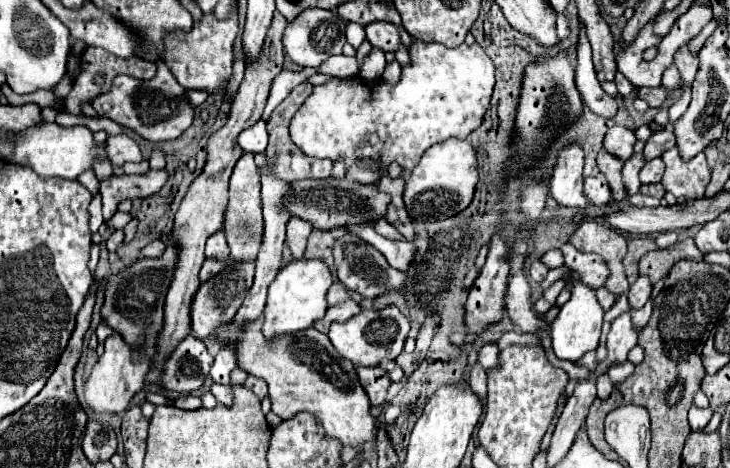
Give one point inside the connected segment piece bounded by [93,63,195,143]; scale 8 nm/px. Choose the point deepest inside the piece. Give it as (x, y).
(152, 109)

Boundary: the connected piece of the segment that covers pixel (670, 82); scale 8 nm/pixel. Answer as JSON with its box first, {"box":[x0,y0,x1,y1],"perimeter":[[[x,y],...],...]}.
{"box":[663,65,681,87],"perimeter":[[[669,65],[669,67],[665,69],[665,73],[663,73],[663,85],[665,85],[665,87],[681,87],[681,77],[679,77],[677,67]]]}

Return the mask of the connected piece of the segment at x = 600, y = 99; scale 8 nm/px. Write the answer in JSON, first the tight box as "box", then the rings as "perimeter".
{"box":[575,25,617,119],"perimeter":[[[581,25],[581,43],[579,43],[579,51],[577,51],[577,75],[575,75],[575,81],[577,81],[577,89],[581,93],[581,99],[589,105],[589,109],[605,119],[613,119],[617,115],[617,101],[615,97],[607,95],[599,81],[597,81],[597,75],[595,75],[595,69],[593,69],[593,61],[591,61],[591,45],[587,41],[587,35],[585,35],[585,27]]]}

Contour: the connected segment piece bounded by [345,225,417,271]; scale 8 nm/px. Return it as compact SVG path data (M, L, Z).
M353 225L353 227L347 227L345 231L353 233L353 235L359 235L363 241L367 241L375 249L379 249L387 257L389 265L399 269L399 271L407 271L409 265L415 261L415 253L417 253L415 243L409 243L409 241L399 243L399 241L383 239L381 235L375 233L373 225Z

